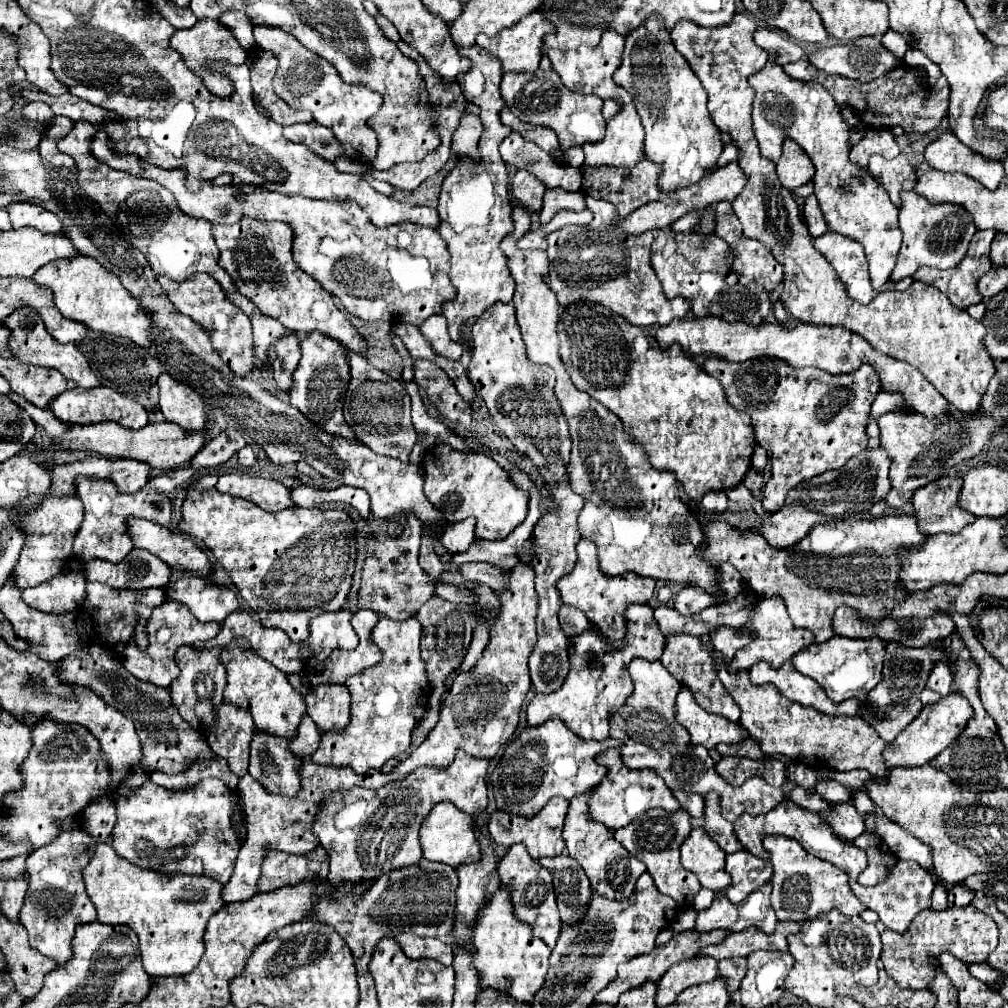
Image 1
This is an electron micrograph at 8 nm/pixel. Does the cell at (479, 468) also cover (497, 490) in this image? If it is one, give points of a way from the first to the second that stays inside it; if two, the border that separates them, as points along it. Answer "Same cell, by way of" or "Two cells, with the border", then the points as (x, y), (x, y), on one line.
Same cell, by way of (485, 492)

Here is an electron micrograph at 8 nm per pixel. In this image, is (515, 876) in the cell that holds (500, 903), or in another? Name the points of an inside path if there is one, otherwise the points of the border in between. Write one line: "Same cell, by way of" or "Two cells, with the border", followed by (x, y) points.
Two cells, with the border (501, 885), (509, 889), (515, 916), (519, 920), (524, 920), (528, 925), (531, 925), (533, 934), (552, 949)

